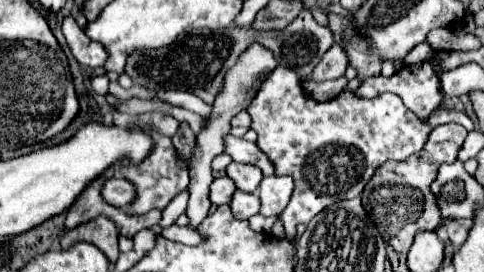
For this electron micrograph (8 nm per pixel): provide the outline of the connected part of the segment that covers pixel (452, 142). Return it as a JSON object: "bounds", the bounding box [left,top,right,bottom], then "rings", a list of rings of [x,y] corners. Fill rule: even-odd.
{"bounds":[362,123,468,253],"rings":[[[458,123],[438,125],[436,129],[430,131],[426,145],[418,153],[410,155],[402,163],[388,161],[388,163],[380,165],[376,169],[374,177],[370,179],[370,183],[366,185],[366,189],[362,193],[362,205],[364,205],[366,213],[370,215],[370,219],[374,221],[374,225],[378,227],[384,241],[390,243],[394,247],[394,251],[408,253],[416,233],[438,229],[438,225],[442,225],[446,221],[440,213],[436,195],[430,191],[430,185],[436,179],[438,167],[442,163],[456,161],[456,155],[460,151],[466,135],[468,135],[468,131]]]}

